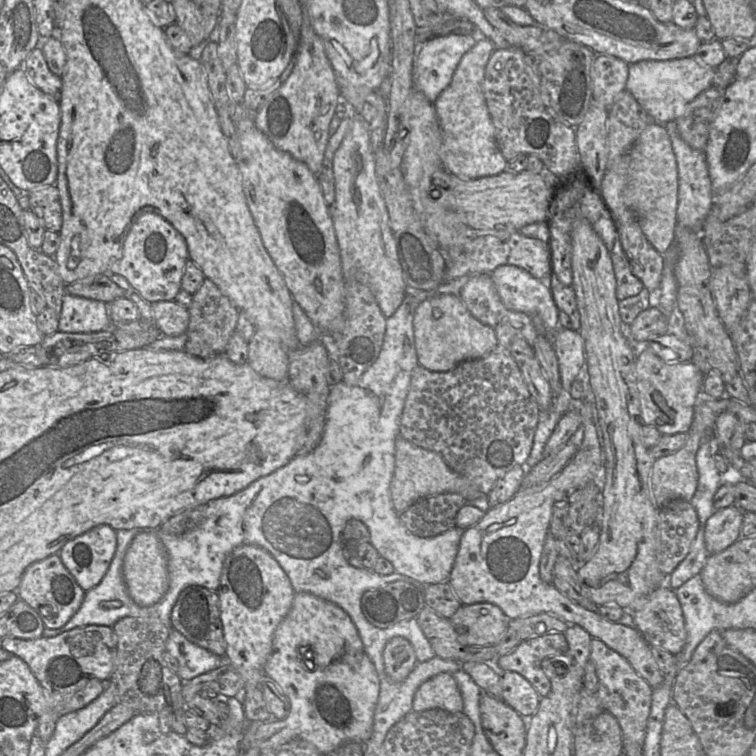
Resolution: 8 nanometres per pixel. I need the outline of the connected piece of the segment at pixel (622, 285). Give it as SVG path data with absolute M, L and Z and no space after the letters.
M617 237L610 251L613 271L616 279L616 297L618 301L636 296L644 288L642 282L632 273L629 261Z

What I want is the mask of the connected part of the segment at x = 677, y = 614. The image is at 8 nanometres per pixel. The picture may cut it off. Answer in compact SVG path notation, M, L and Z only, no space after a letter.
M666 584L656 587L647 602L632 613L634 627L650 646L673 655L679 653L686 641L685 622L674 589Z

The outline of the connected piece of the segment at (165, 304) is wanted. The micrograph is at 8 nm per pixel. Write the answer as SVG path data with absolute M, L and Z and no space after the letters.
M174 300L151 303L154 327L162 336L177 337L187 331L189 324L188 309Z

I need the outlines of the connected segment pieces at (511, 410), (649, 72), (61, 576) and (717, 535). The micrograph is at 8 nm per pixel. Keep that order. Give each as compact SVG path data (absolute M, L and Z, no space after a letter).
M497 346L487 356L464 361L448 372L431 372L417 367L400 417L399 436L419 448L439 454L454 472L471 480L487 496L502 476L516 466L525 465L533 446L540 411L519 365L506 350Z
M693 55L673 60L643 60L629 64L625 89L652 117L654 123L666 124L683 114L687 105L712 86L715 68Z
M59 554L51 555L29 566L22 575L16 590L19 600L24 601L31 608L38 610L43 606L53 609L54 616L48 618L40 615L45 628L58 629L63 627L80 608L85 591L79 586L75 578L63 564Z
M736 505L715 510L704 527L705 546L709 554L719 553L740 539L744 512Z

